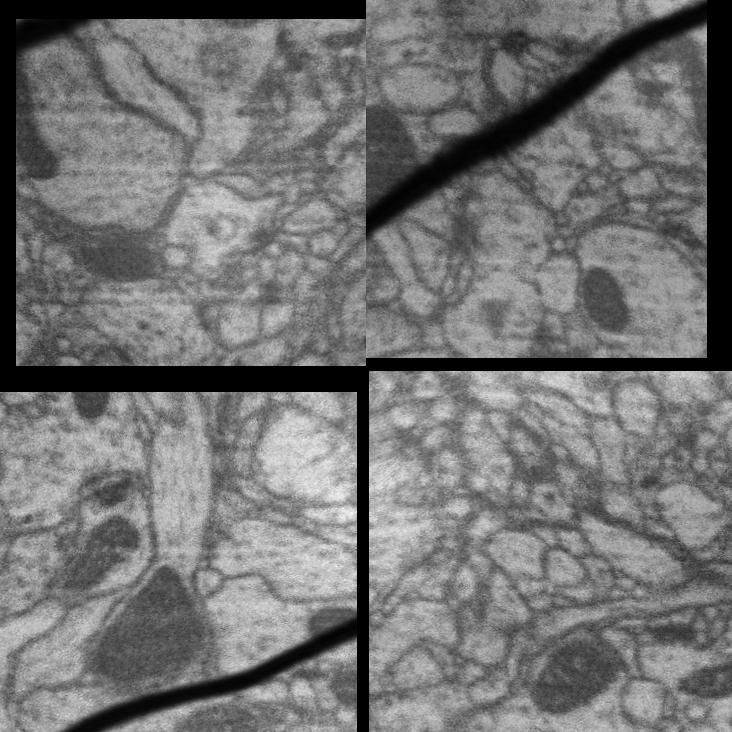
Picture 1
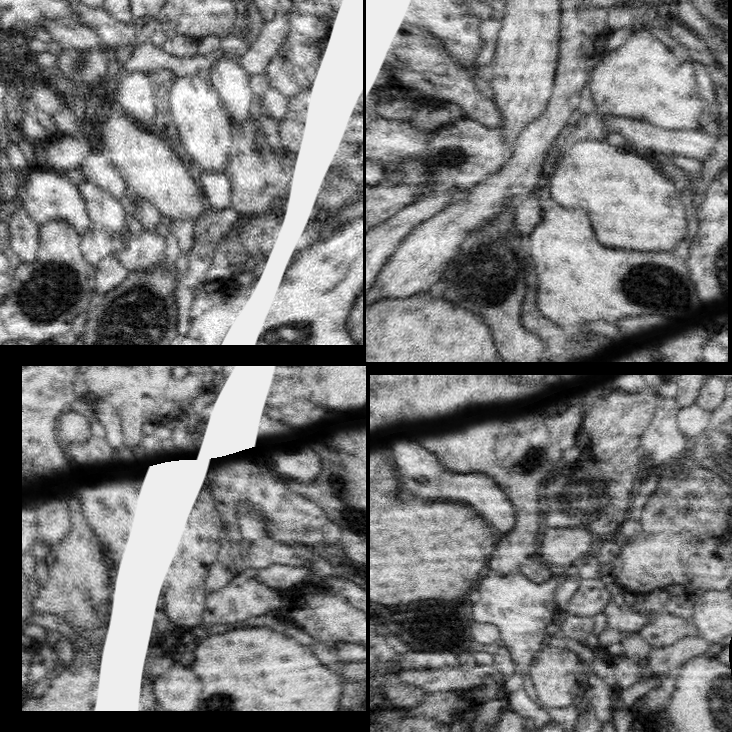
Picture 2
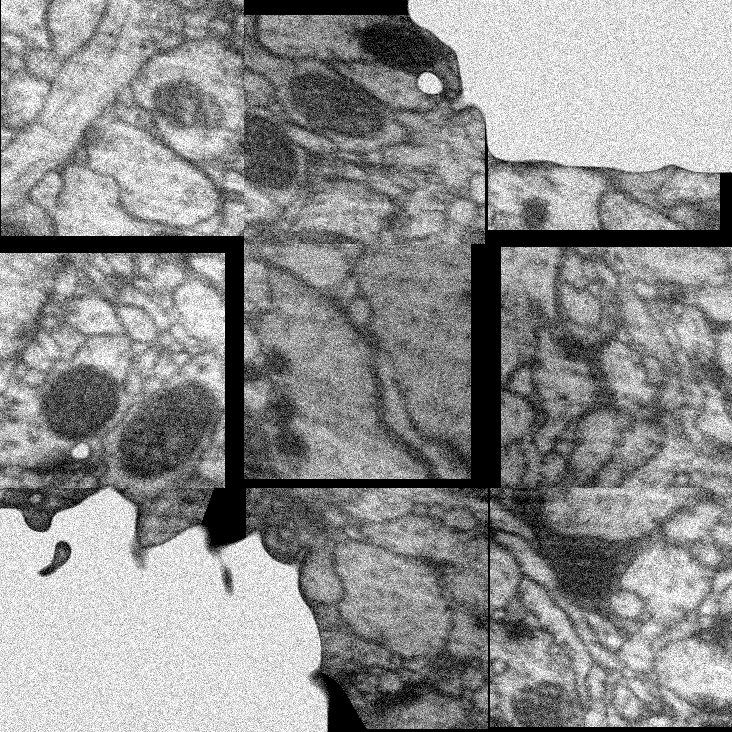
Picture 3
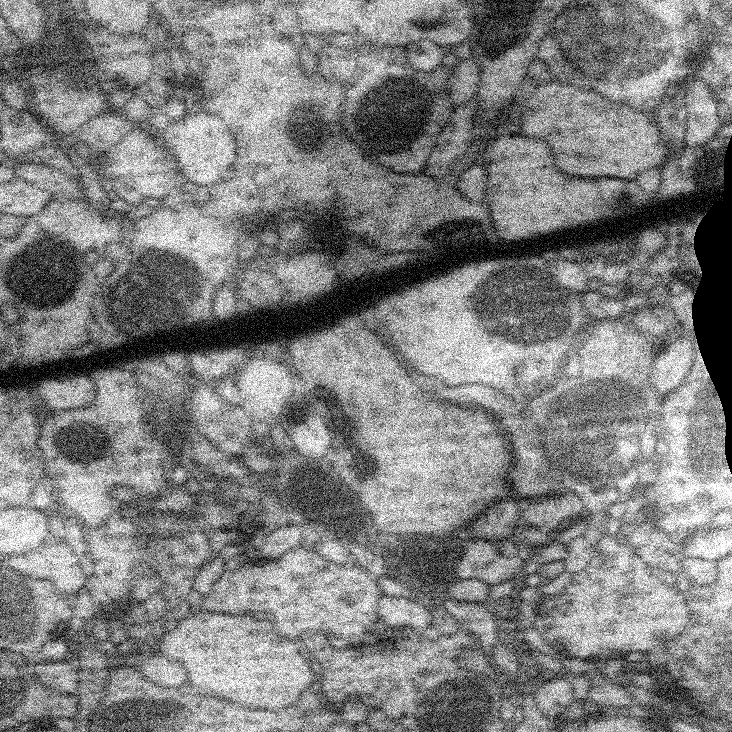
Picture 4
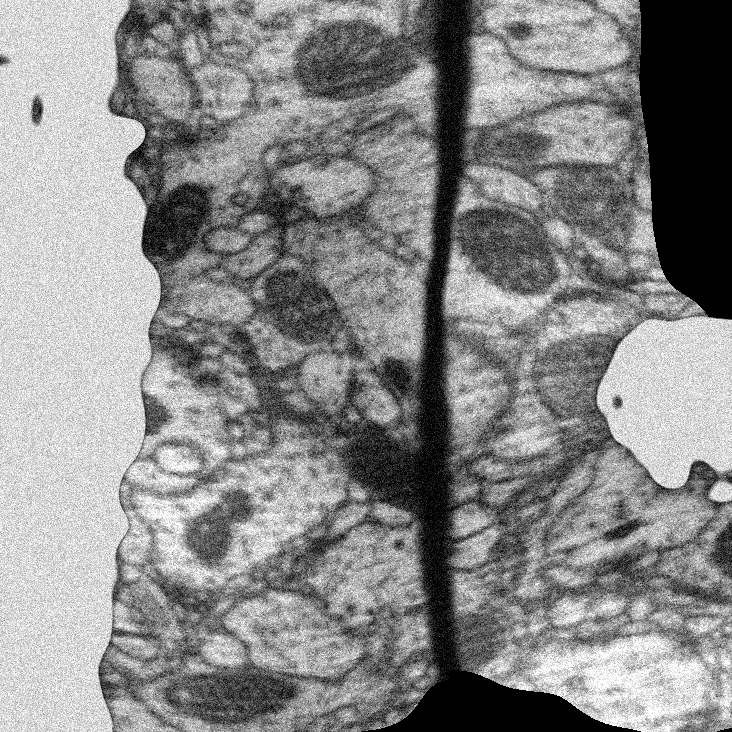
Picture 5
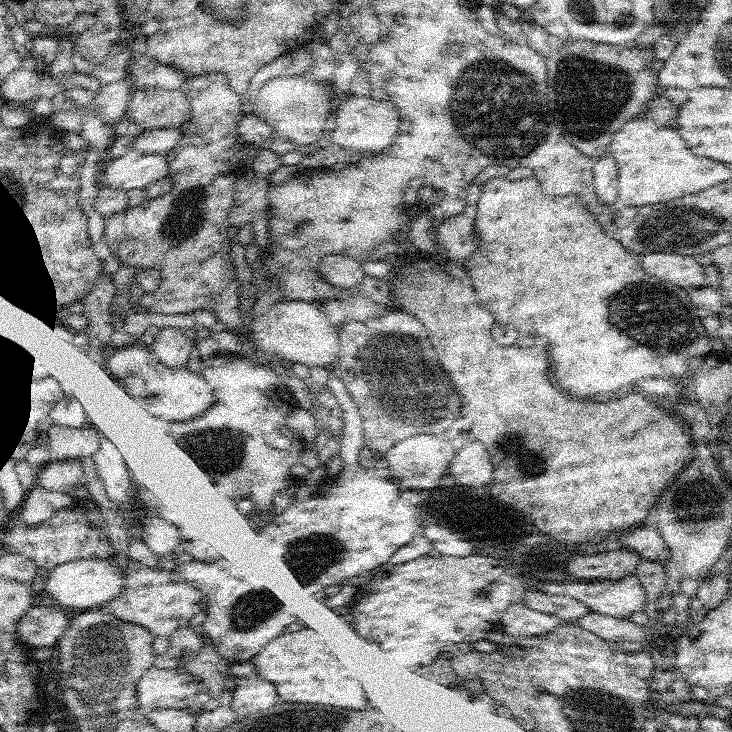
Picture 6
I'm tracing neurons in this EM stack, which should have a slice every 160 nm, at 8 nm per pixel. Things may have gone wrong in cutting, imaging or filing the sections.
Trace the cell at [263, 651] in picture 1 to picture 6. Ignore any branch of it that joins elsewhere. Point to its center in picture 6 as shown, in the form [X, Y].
[654, 168]

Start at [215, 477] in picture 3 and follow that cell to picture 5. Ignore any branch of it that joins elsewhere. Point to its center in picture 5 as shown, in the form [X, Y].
[228, 240]

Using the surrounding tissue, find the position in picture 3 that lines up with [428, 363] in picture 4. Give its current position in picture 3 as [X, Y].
[410, 380]

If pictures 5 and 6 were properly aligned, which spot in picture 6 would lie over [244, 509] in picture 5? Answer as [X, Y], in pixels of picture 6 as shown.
[298, 556]

